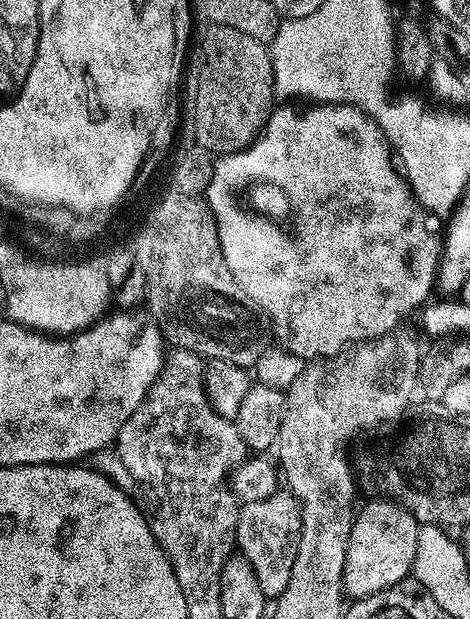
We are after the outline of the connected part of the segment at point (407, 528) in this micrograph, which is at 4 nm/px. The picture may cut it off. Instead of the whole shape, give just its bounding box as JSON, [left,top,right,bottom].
[344,500,421,599]

